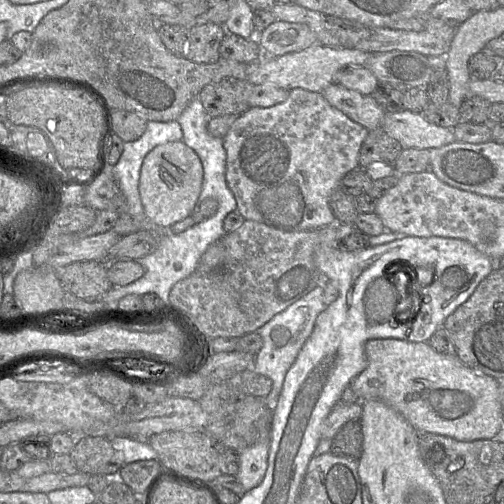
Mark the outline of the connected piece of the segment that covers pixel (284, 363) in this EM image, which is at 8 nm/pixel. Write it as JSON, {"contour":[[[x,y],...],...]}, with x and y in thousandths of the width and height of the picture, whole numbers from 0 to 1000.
{"contour":[[[639,567],[625,569],[563,617],[548,623],[536,637],[508,655],[522,673],[522,687],[504,708],[500,732],[540,756],[536,780],[522,792],[542,817],[560,774],[565,746],[585,718],[595,694],[617,665],[631,625],[647,611],[641,599]]]}

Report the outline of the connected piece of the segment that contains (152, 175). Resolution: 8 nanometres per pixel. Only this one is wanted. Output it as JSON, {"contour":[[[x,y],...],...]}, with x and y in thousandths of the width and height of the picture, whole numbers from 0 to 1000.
{"contour":[[[339,280],[304,294],[278,337],[276,385],[298,438],[313,450],[339,450],[377,429],[403,367],[403,327],[391,304],[365,280]]]}

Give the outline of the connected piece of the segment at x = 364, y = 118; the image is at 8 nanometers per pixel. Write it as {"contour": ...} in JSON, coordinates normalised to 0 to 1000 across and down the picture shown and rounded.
{"contour":[[[671,165],[655,167],[637,185],[661,212],[732,260],[756,252],[766,222],[738,190],[716,187]]]}

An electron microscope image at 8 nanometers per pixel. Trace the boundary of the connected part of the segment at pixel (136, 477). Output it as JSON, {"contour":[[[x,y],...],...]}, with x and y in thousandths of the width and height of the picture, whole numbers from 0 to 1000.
{"contour":[[[313,911],[268,915],[244,923],[234,935],[232,948],[278,986],[327,933]]]}

